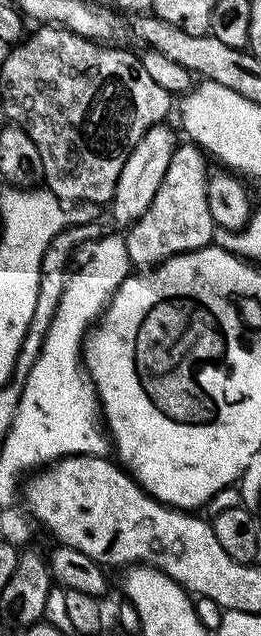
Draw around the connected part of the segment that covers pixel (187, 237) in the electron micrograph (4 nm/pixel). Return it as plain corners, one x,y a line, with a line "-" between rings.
182,145
175,150
168,173
164,173
156,197
152,197
152,205
125,232
128,257
135,268
153,269
174,255
198,251
214,243
216,216
211,213
206,196
208,174
201,154
194,145

